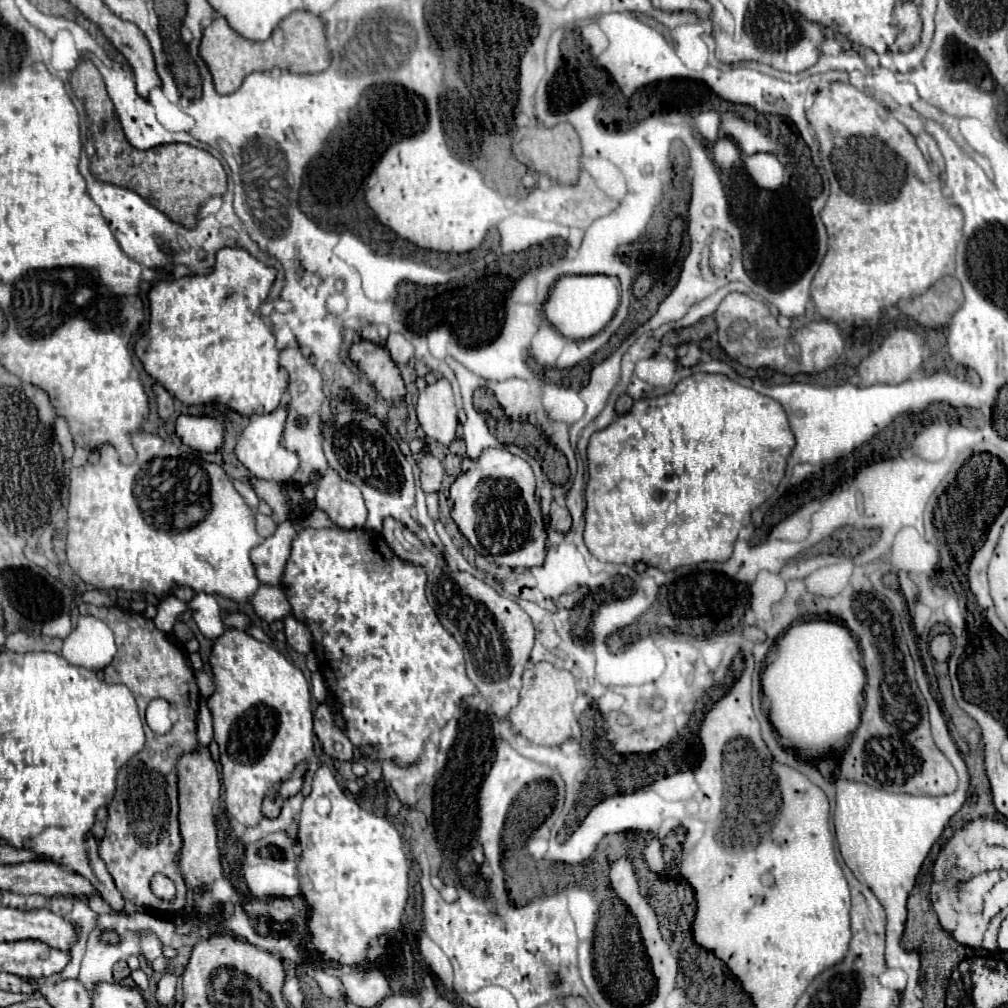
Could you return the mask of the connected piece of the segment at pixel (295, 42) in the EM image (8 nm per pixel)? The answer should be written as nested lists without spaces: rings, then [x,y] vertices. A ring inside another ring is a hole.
[[[298,10],[298,12],[292,12],[288,18],[284,18],[280,22],[280,28],[266,42],[254,42],[254,40],[248,40],[248,38],[236,34],[228,26],[226,18],[222,18],[222,16],[214,18],[214,22],[208,28],[204,28],[200,56],[206,60],[206,64],[212,72],[212,78],[214,78],[214,86],[220,94],[236,92],[250,72],[272,70],[274,66],[298,70],[298,72],[322,72],[332,64],[332,52],[328,48],[328,38],[326,38],[326,24],[320,16],[316,16],[308,10]],[[280,28],[284,32],[282,44],[278,40]]]

